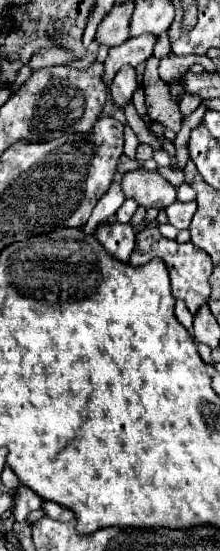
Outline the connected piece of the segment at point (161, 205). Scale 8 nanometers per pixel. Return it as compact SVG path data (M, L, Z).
M130 171L122 177L122 191L126 197L134 199L140 207L166 209L176 201L176 187L170 185L156 171Z

